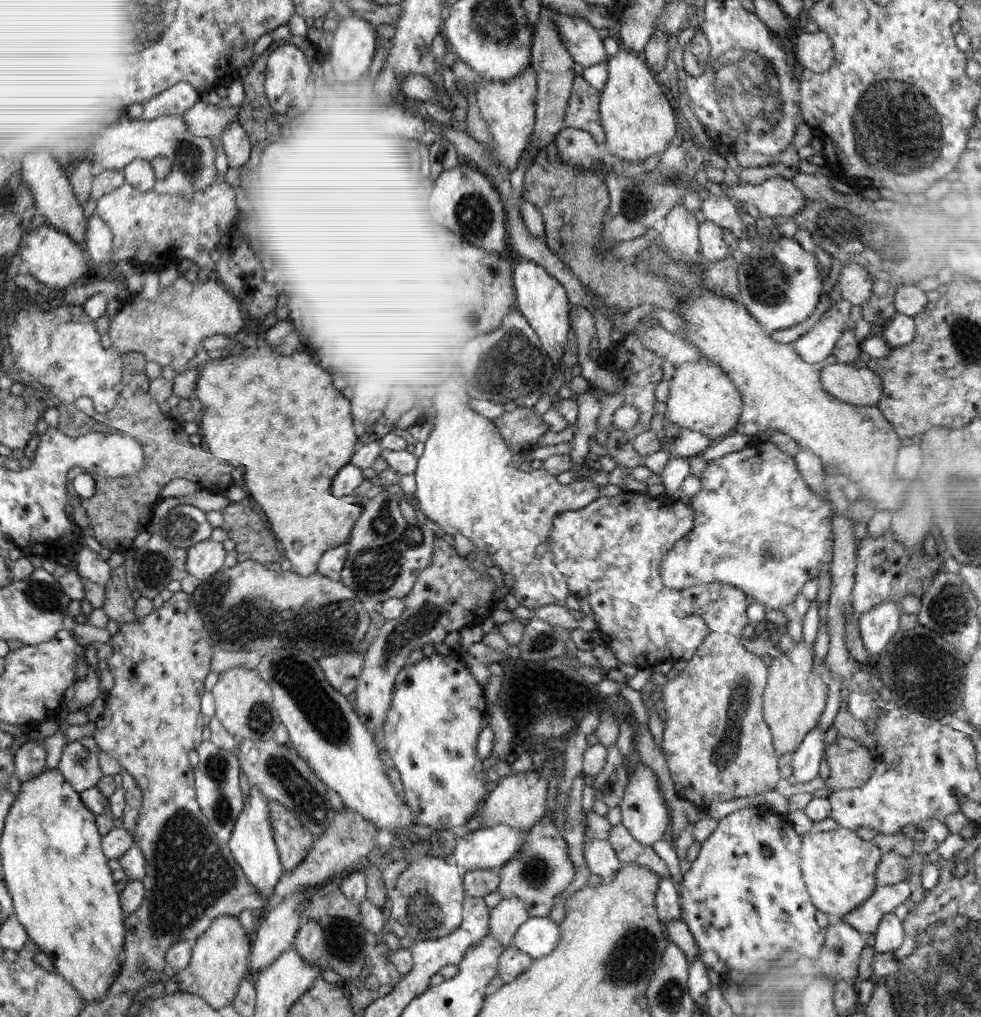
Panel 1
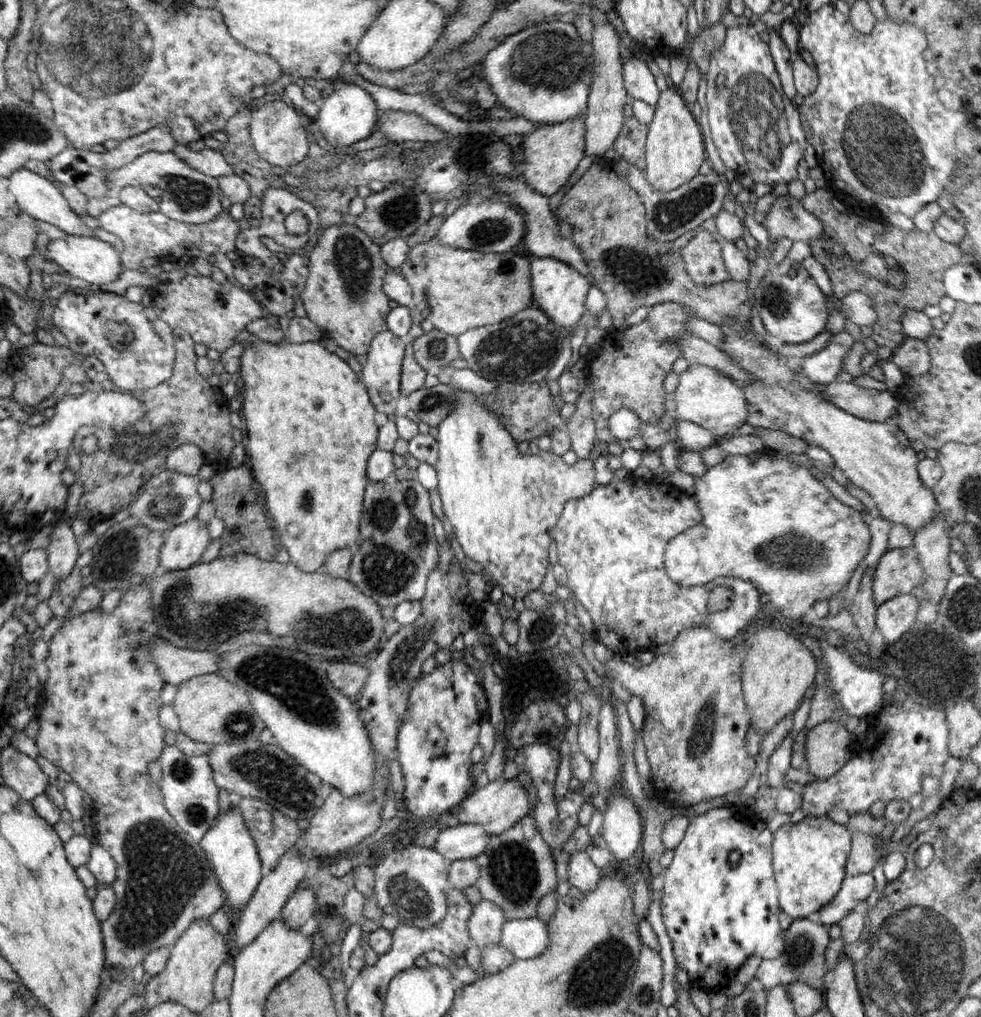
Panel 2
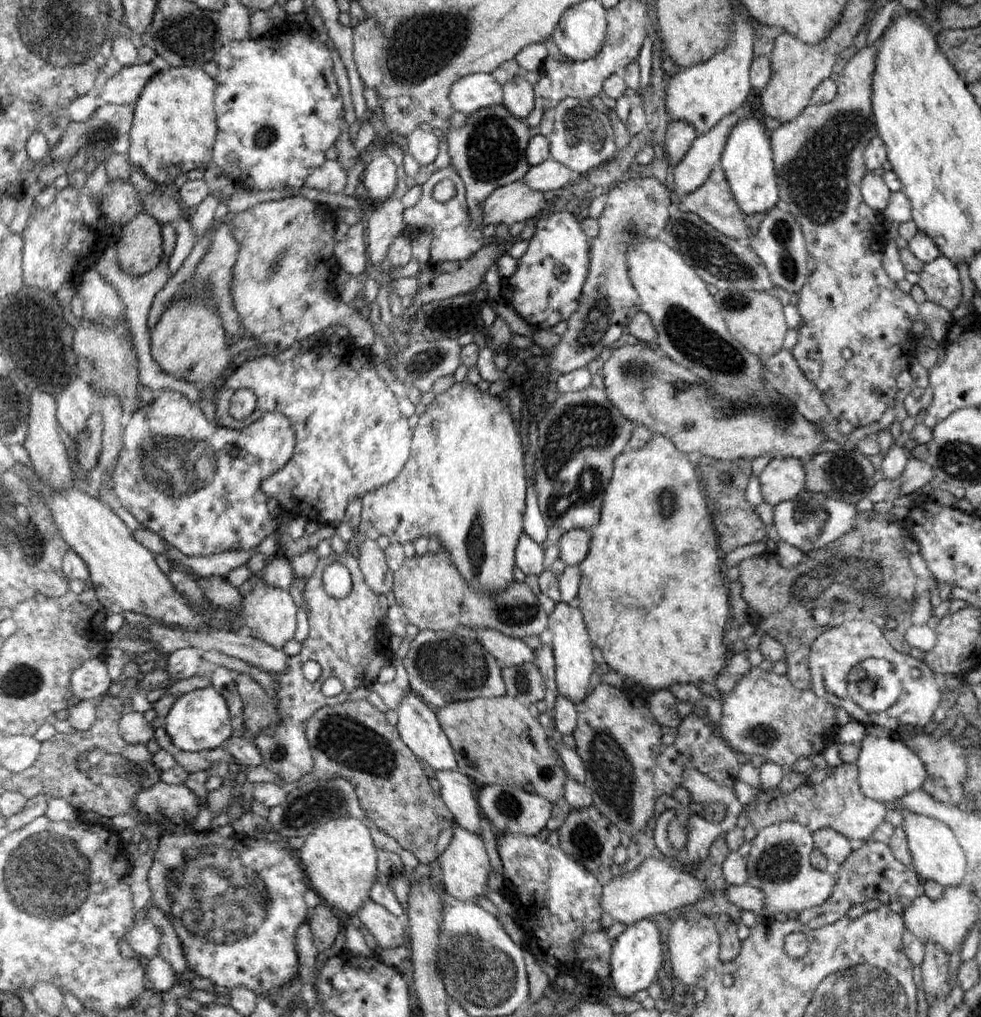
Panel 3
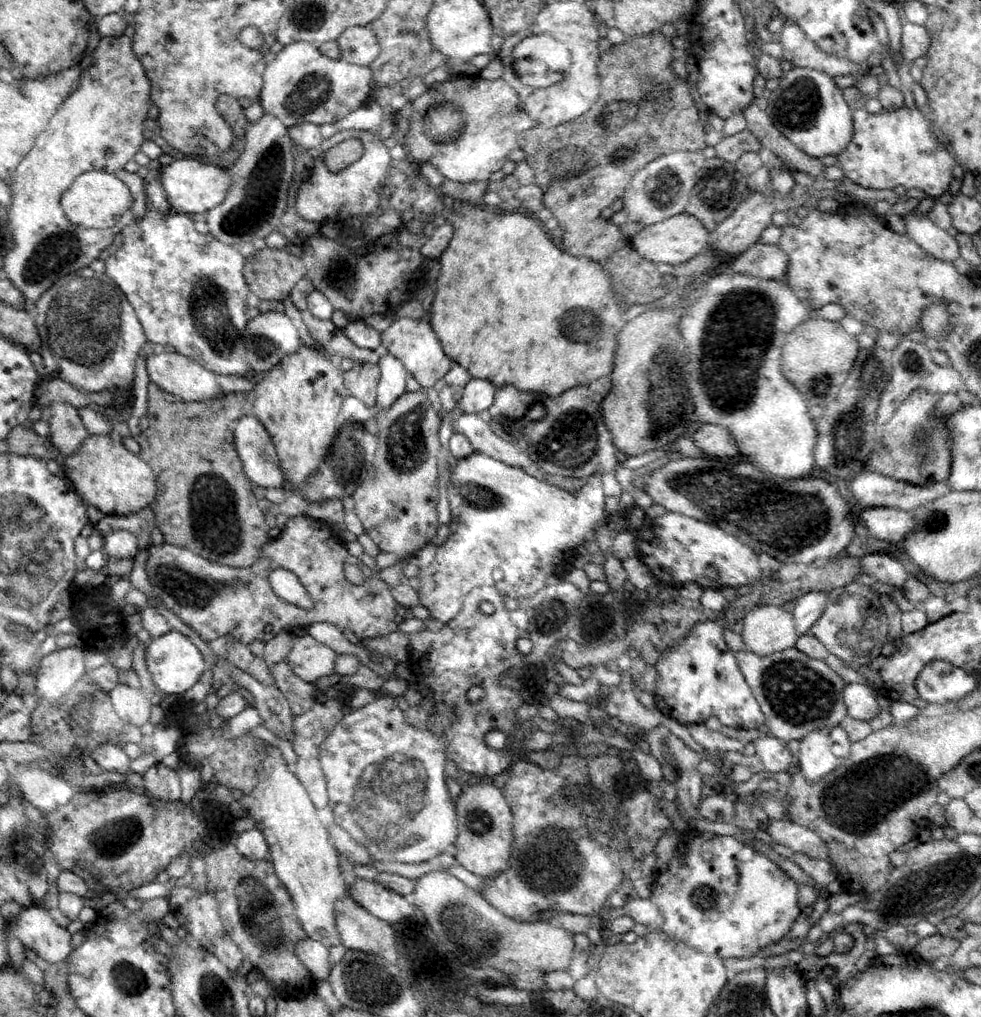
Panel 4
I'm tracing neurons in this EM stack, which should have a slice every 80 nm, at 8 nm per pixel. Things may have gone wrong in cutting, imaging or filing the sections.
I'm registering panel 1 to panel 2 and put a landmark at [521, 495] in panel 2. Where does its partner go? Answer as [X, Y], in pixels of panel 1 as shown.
[507, 510]

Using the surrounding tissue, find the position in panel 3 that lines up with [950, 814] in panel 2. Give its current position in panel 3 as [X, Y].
[24, 163]

